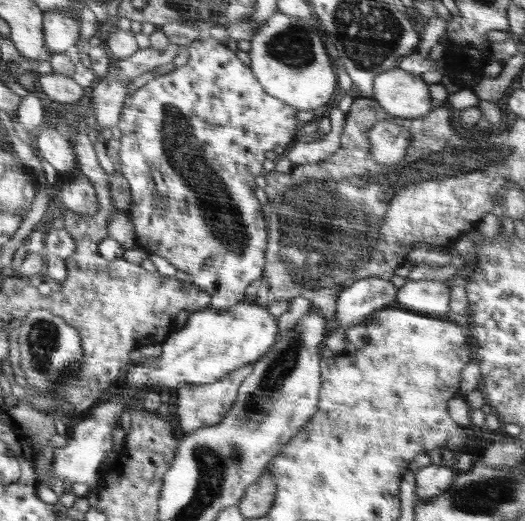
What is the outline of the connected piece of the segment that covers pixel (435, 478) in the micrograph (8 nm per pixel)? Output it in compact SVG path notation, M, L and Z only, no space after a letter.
M437 464L414 469L417 503L443 494L452 484L456 473L458 472L455 468L437 466Z

